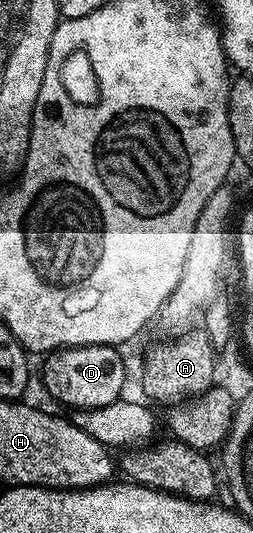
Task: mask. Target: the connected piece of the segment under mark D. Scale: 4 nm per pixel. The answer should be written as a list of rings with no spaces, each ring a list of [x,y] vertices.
[[[83,344],[77,348],[61,348],[49,355],[48,360],[44,364],[44,372],[42,372],[42,379],[44,381],[44,390],[48,391],[53,398],[57,401],[60,406],[66,406],[69,404],[69,409],[79,410],[81,408],[101,408],[106,406],[110,402],[121,399],[125,395],[124,392],[124,360],[120,357],[121,349],[119,347],[113,346],[111,344]]]

